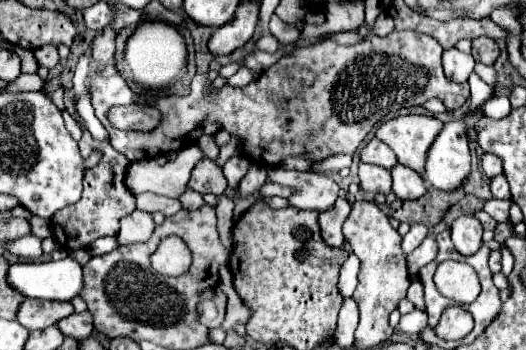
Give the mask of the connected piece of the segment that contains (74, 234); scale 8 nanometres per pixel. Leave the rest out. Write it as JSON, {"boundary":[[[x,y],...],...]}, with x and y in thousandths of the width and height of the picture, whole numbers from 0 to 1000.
{"boundary":[[[160,377],[148,417],[152,417],[156,451],[167,451],[179,429],[194,434],[194,451],[179,480],[163,486],[156,566],[144,583],[125,589],[114,606],[106,606],[103,623],[99,623],[103,674],[106,674],[110,697],[125,714],[167,709],[190,674],[221,674],[221,663],[228,651],[228,623],[236,623],[240,611],[259,600],[259,566],[236,526],[240,480],[243,480],[247,463],[228,434],[221,434],[205,406],[179,400],[171,389],[171,377]]]}

